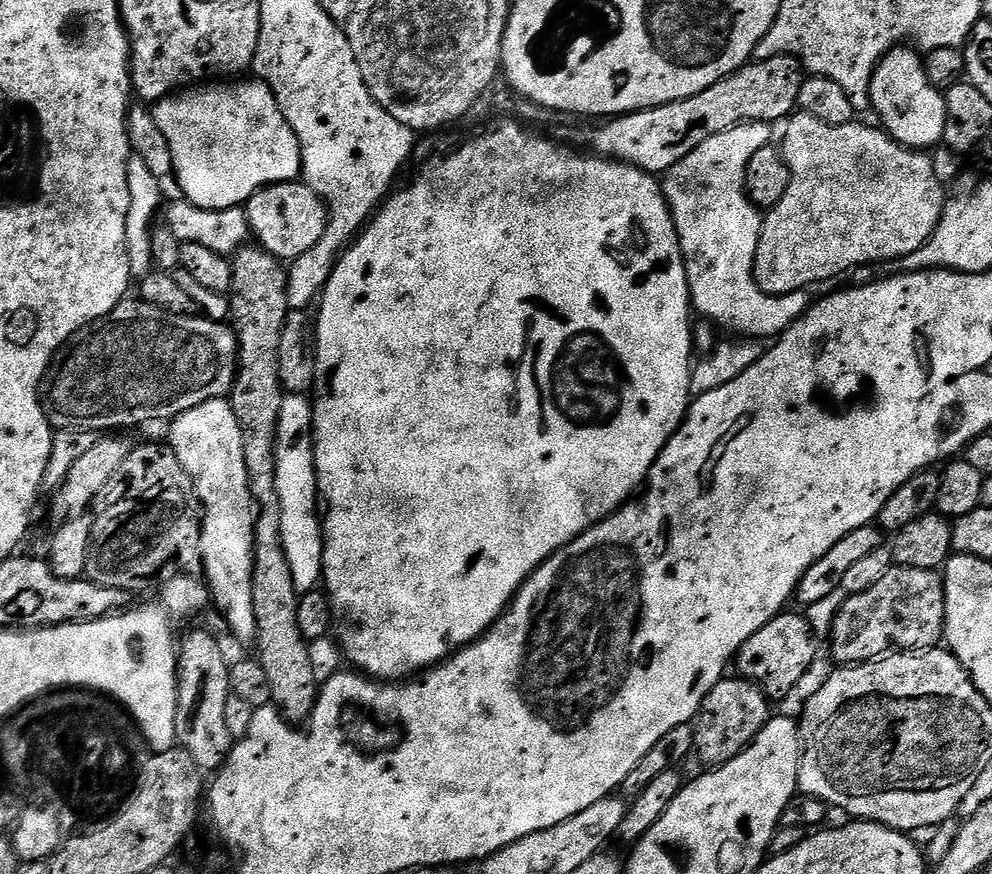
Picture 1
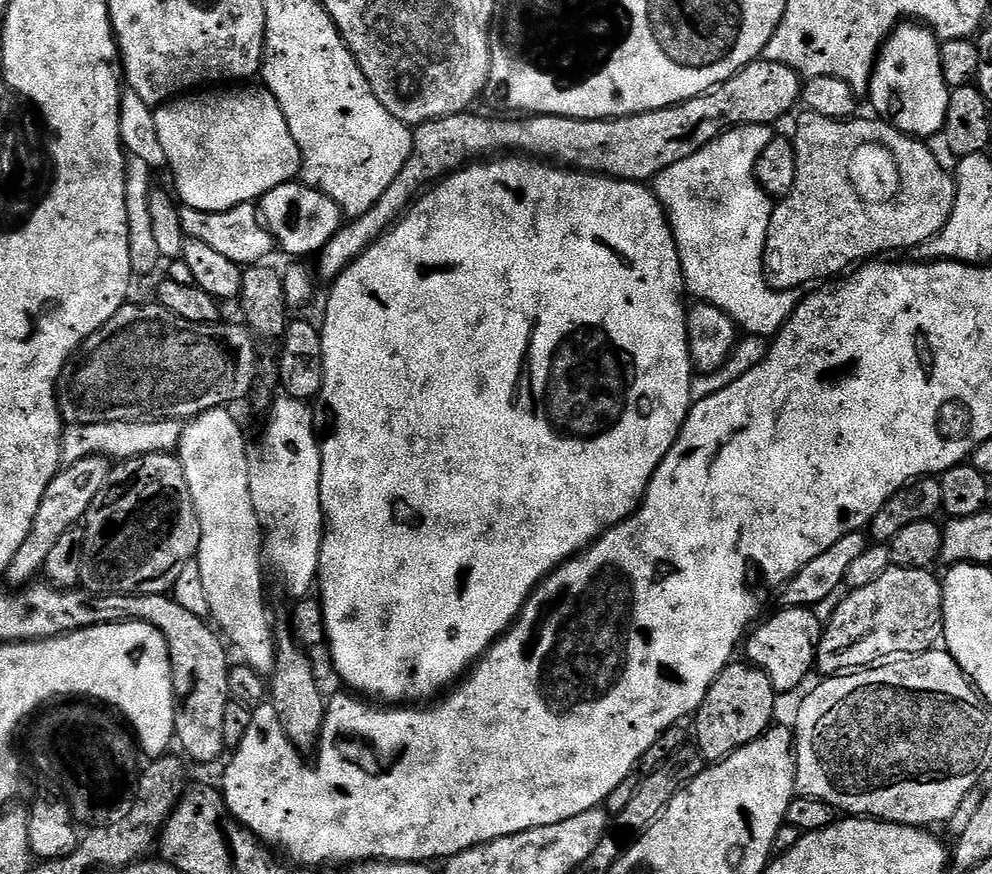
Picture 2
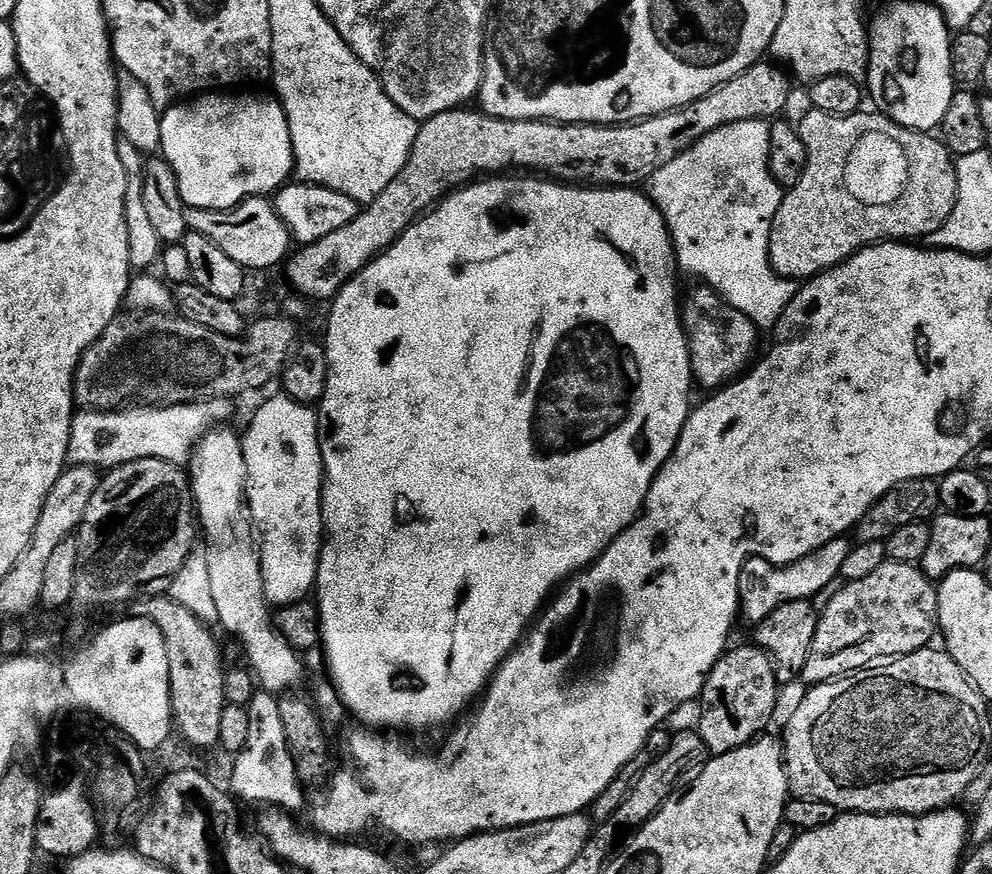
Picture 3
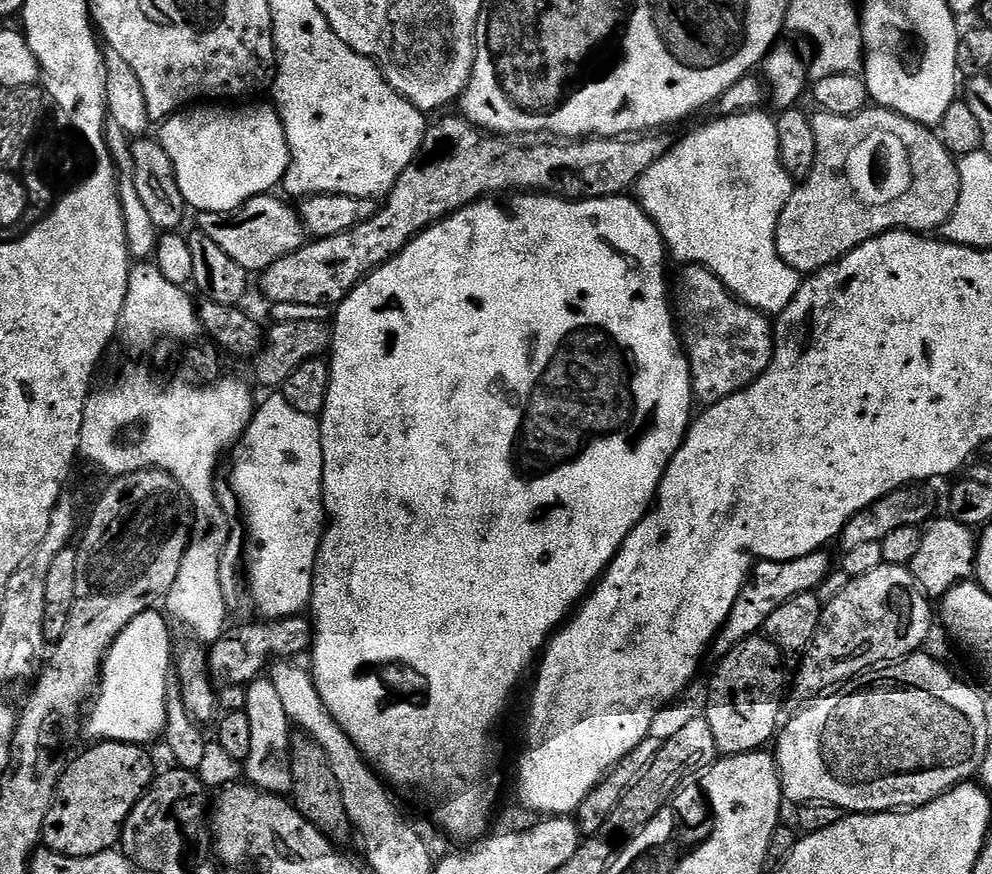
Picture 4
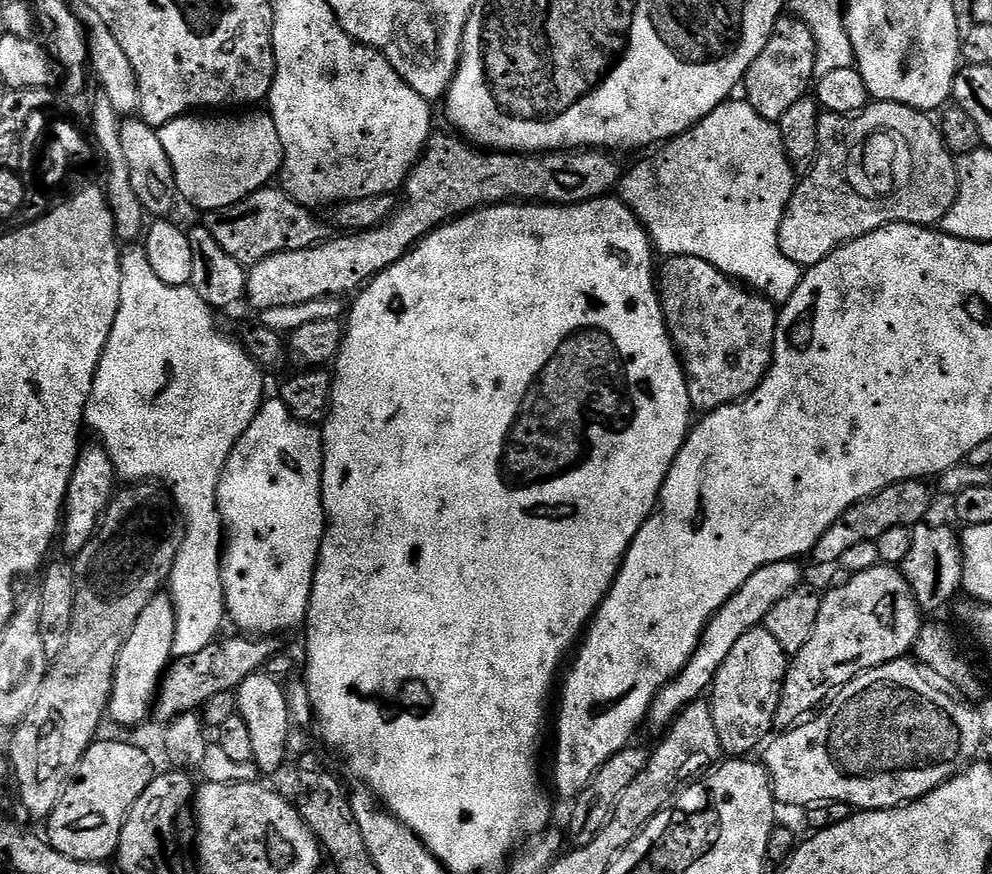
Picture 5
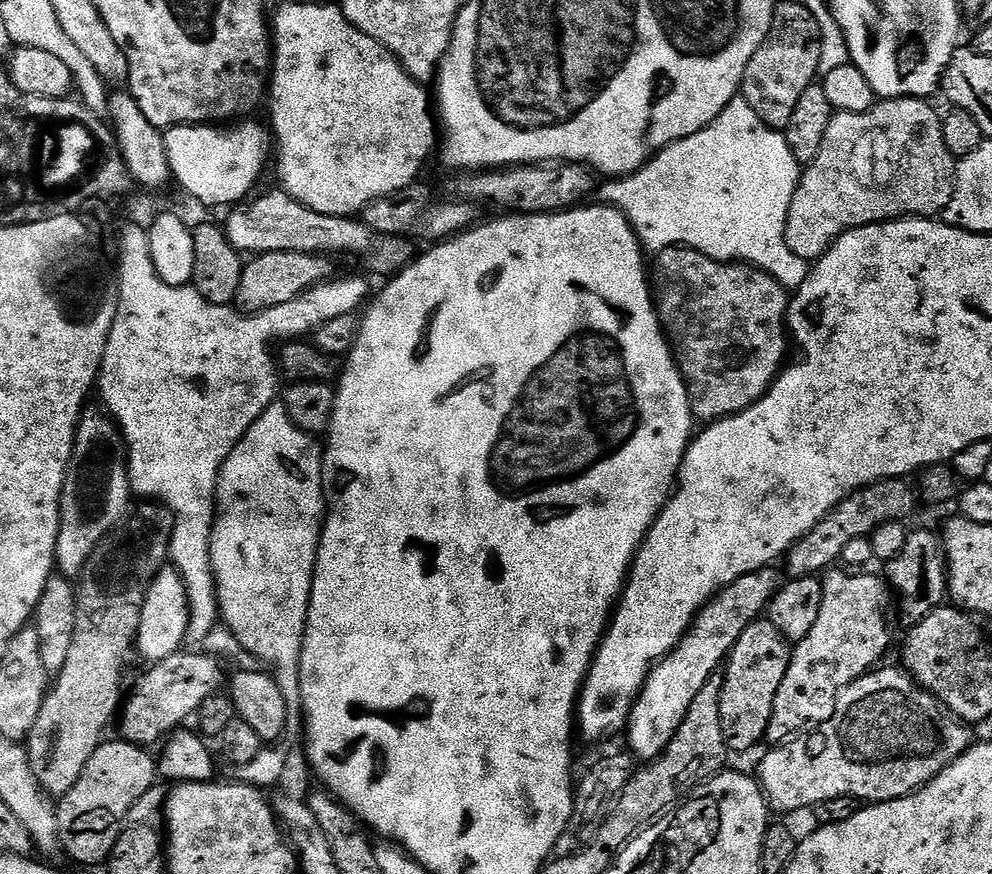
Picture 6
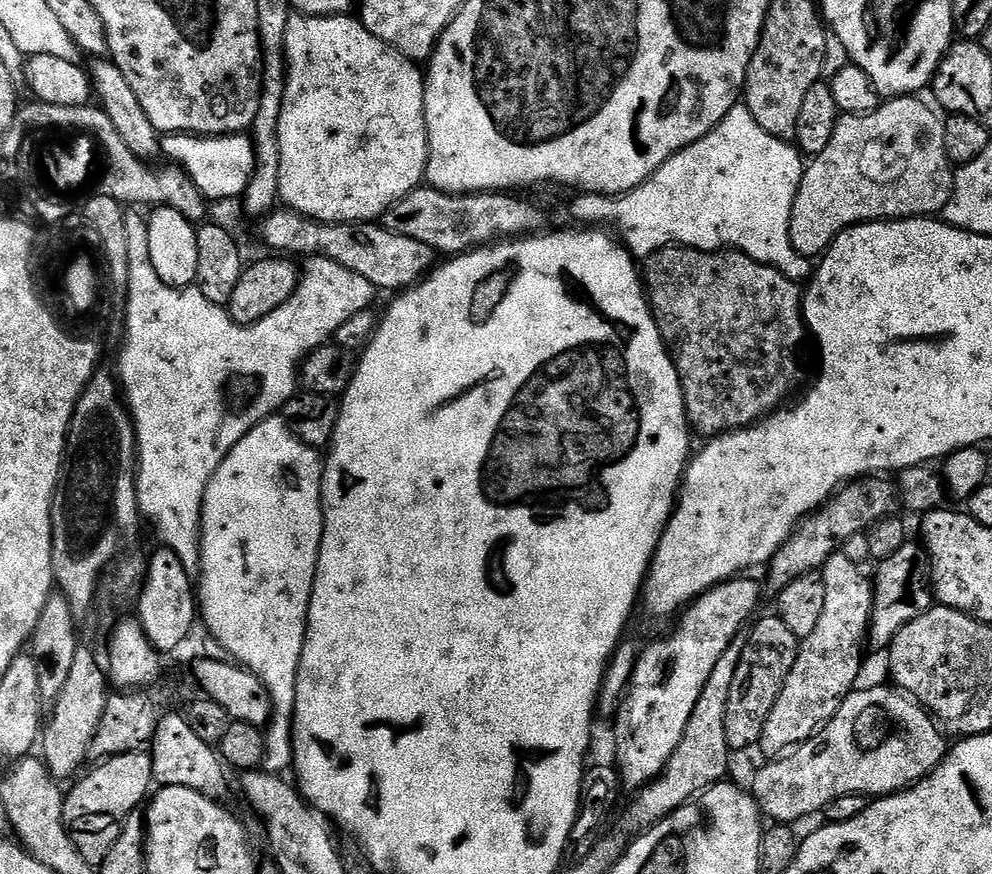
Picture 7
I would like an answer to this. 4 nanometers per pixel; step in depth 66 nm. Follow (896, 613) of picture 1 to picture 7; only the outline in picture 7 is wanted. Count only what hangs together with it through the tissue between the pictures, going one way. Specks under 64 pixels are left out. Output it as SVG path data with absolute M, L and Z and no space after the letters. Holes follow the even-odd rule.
M843 551L835 552L824 564L822 575L826 582L826 603L822 609L822 618L818 618L818 626L814 626L814 634L800 640L798 658L794 658L794 666L778 694L778 702L774 702L774 710L770 710L770 718L766 718L766 726L762 726L762 738L758 751L764 758L779 758L789 750L805 744L810 737L816 735L842 706L842 702L857 687L856 679L860 676L860 659L866 653L866 637L868 623L872 617L872 585L873 581L863 576L861 565L850 562Z

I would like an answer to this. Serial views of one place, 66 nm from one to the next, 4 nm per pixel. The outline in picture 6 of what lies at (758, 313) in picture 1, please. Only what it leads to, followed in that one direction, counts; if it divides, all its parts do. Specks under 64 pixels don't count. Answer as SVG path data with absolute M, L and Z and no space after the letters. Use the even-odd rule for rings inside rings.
M737 98L728 103L722 110L722 114L718 114L718 118L714 118L714 122L707 124L698 134L674 142L669 148L657 152L647 164L642 165L631 176L621 176L611 182L601 183L598 188L598 200L599 203L618 209L628 219L634 234L640 240L641 249L647 250L649 253L655 254L667 248L693 248L695 252L701 252L715 260L739 262L753 268L761 268L762 271L773 276L783 288L795 290L802 286L802 282L806 282L810 264L809 261L798 258L788 249L784 231L788 221L790 202L794 198L796 187L800 185L801 175L802 166L794 158L794 154L790 154L790 146L786 142L783 131L766 126L766 122L762 122L762 118L758 118L758 114L754 114L754 110L750 110L750 102Z

